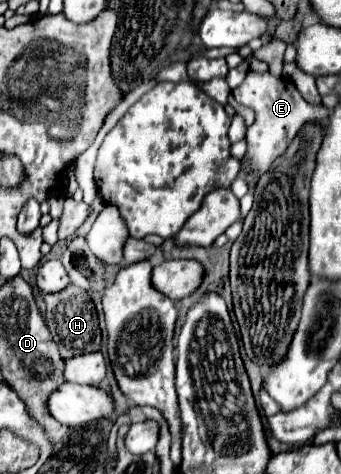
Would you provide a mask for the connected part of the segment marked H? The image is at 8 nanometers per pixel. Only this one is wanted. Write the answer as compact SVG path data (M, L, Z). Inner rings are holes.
M70 284L64 290L56 294L46 294L46 324L54 336L54 342L60 348L60 354L68 360L74 358L76 354L86 354L86 352L98 352L102 346L102 332L98 326L98 314L94 308L94 302L90 300L88 292Z

